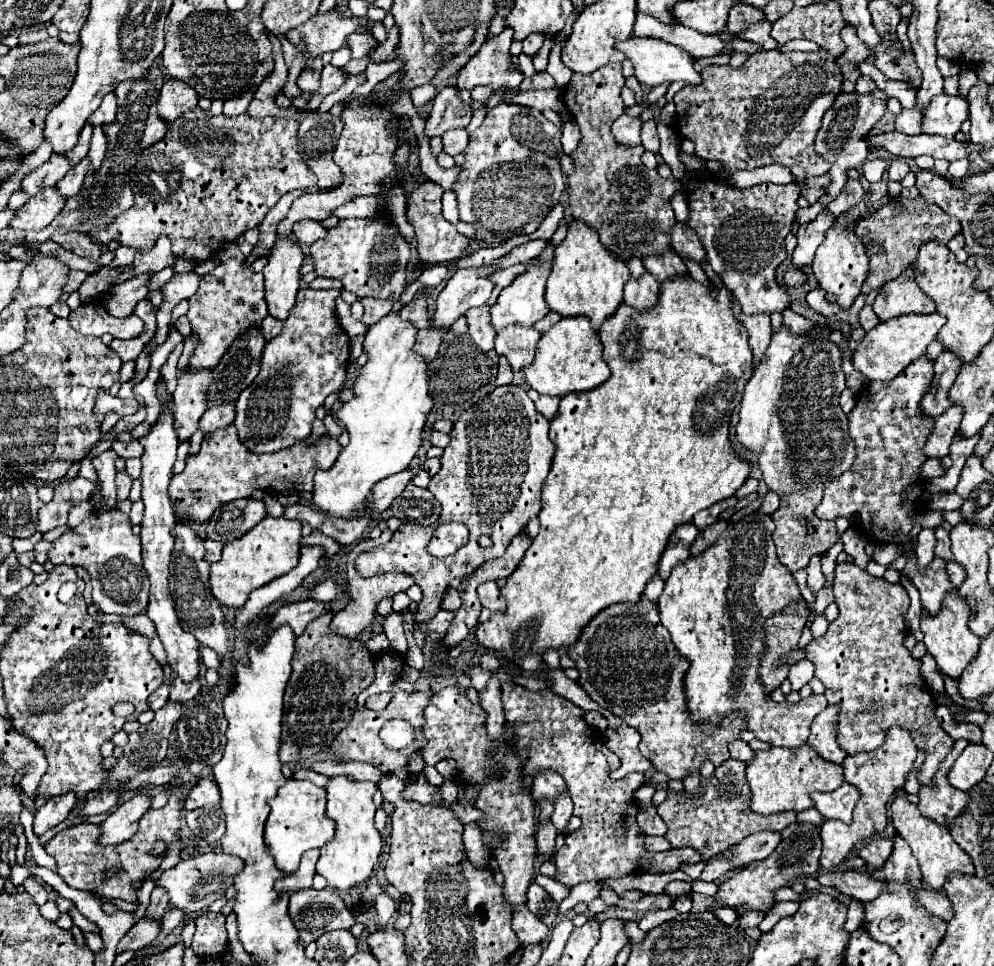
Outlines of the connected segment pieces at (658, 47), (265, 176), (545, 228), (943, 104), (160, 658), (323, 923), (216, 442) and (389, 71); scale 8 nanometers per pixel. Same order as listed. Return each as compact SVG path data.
M630 37L622 43L618 43L616 47L618 51L622 51L634 65L634 75L640 83L648 85L648 87L656 87L660 83L672 83L672 81L684 81L690 85L700 85L702 77L700 73L694 69L694 61L690 59L690 55L670 43L662 43L660 39L640 39L640 37Z
M194 107L182 119L176 119L162 141L146 147L134 165L134 205L106 227L94 227L92 239L100 245L118 241L138 251L148 251L156 245L160 235L172 241L172 253L190 261L204 263L218 251L220 245L236 241L244 231L258 227L276 201L294 189L308 189L316 185L316 175L302 161L296 147L296 133L300 121L290 117L252 119L248 113L238 117L210 115Z
M556 203L552 207L552 211L546 215L544 223L530 237L532 239L546 239L546 241L550 241L550 237L554 235L554 231L556 231L556 227L558 227L558 223L560 223L562 217L564 217L564 205L562 203Z
M946 93L936 95L930 101L930 107L924 109L922 133L954 137L960 131L960 125L968 119L968 101L964 97L950 97Z
M154 637L152 641L150 641L150 653L154 655L154 659L158 661L158 665L166 665L166 653L164 653L164 647L162 647L162 643L160 643L160 639L158 637Z
M306 889L290 895L290 917L304 935L318 937L334 929L350 929L356 921L338 893L330 889Z
M230 425L206 437L200 453L186 459L186 469L174 475L170 481L170 499L178 515L188 517L194 525L206 525L220 505L240 497L250 497L254 489L262 489L266 493L312 491L314 473L318 469L330 469L340 451L340 443L326 435L312 447L304 445L304 441L298 441L292 447L282 449L278 453L256 455L250 453L244 443L240 443L234 425Z
M375 49L371 50L368 54L370 61L365 70L367 74L367 80L353 91L351 96L348 98L349 102L355 98L358 99L358 97L368 97L378 82L388 78L401 68L403 62L400 60L394 60L380 64L375 63L371 58L374 51Z

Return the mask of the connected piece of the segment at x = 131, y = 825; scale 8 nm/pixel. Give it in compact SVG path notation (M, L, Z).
M140 793L134 795L130 801L116 807L112 815L108 815L100 823L100 843L102 845L118 845L124 839L130 839L138 831L140 817L150 809L150 795Z

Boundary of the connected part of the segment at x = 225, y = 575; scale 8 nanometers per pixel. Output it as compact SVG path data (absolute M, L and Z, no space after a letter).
M266 517L262 519L262 523L258 523L258 527L252 527L240 539L224 545L222 559L210 567L212 595L222 605L238 609L246 603L248 595L254 589L292 571L300 559L300 539L302 539L300 529L302 529L302 523L298 521L290 521L284 517L280 519Z

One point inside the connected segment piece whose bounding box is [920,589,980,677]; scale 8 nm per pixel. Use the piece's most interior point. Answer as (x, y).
(948, 639)

